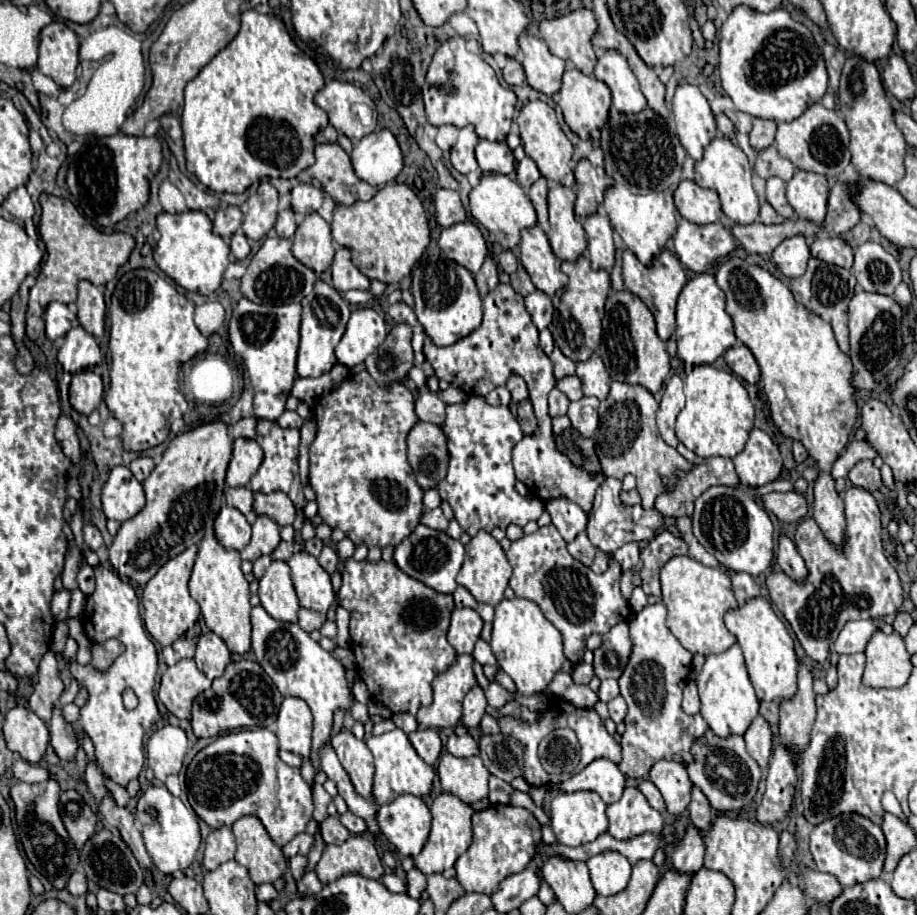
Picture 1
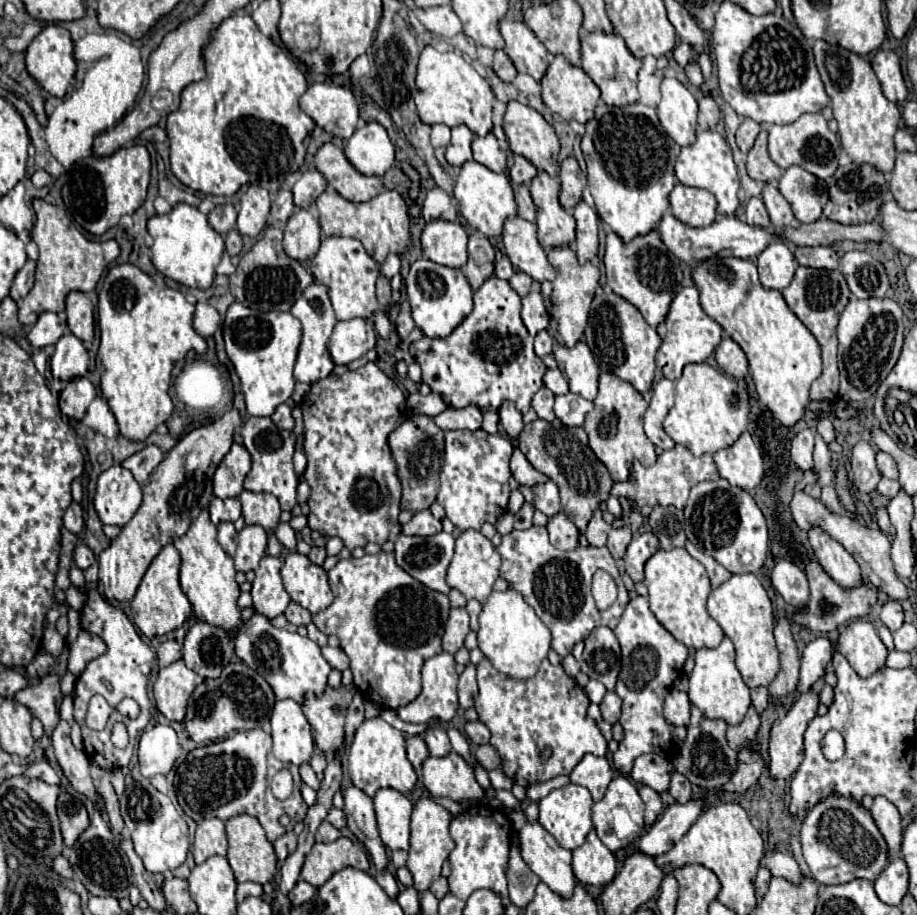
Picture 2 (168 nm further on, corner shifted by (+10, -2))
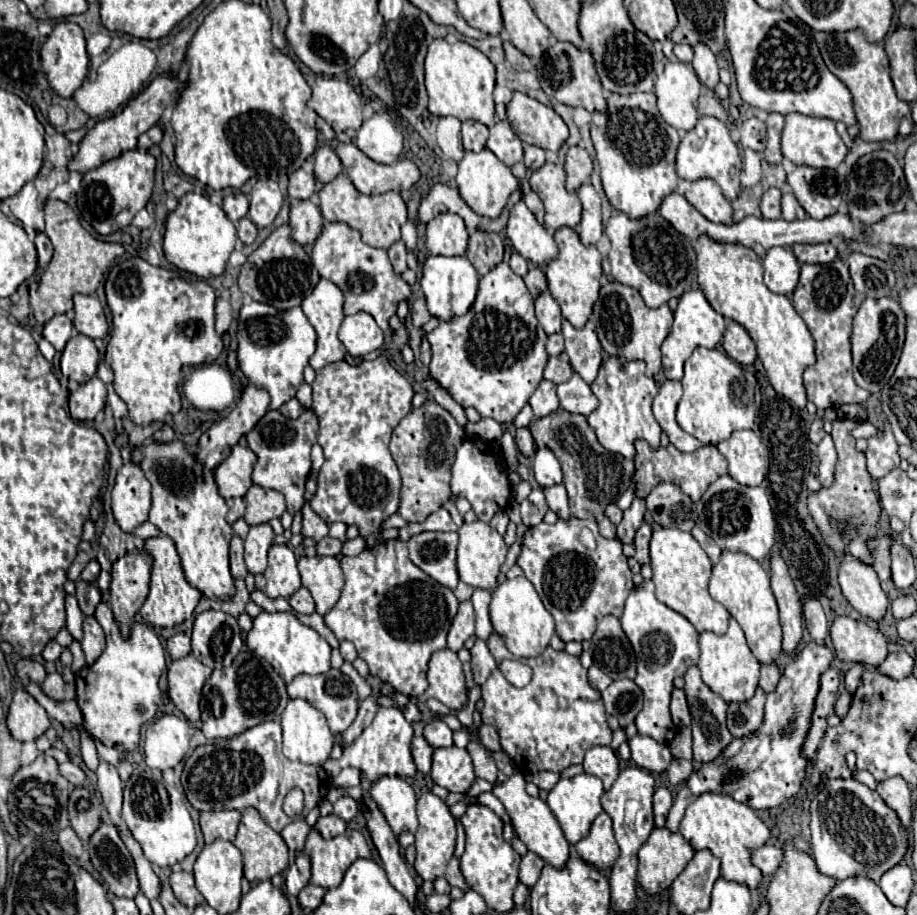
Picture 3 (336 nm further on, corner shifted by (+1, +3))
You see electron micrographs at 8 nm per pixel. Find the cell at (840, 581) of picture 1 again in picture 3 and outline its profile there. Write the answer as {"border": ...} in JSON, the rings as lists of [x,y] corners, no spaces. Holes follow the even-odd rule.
{"border":[[[829,434],[819,442],[817,456],[819,456],[819,480],[821,480],[823,486],[831,486],[835,462],[837,462],[837,452],[835,452],[835,446],[833,446],[833,438]]]}

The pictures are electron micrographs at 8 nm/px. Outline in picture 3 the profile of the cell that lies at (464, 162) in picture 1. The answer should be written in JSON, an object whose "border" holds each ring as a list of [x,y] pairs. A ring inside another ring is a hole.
{"border":[[[477,120],[463,122],[463,146],[465,146],[465,150],[471,150],[471,152],[483,150],[487,136],[489,136],[489,130],[485,124],[481,124]]]}

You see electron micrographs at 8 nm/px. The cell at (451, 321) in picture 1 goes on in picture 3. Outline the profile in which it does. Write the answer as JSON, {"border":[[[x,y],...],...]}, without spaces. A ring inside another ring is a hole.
{"border":[[[429,256],[423,264],[421,288],[427,298],[427,308],[433,316],[441,320],[451,320],[453,316],[465,314],[475,300],[477,284],[479,284],[479,274],[465,256]]]}

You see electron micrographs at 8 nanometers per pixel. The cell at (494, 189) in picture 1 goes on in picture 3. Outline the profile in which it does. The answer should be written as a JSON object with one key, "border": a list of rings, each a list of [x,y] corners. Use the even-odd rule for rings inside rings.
{"border":[[[483,148],[481,152],[465,152],[465,156],[459,162],[459,172],[455,176],[455,182],[461,198],[469,204],[469,208],[479,216],[489,216],[489,218],[497,218],[501,214],[511,192],[519,186],[511,170],[489,148]]]}

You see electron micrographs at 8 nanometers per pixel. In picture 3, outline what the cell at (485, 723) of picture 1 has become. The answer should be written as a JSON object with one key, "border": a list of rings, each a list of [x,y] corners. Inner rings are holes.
{"border":[[[481,726],[479,730],[479,736],[481,736],[481,744],[489,750],[489,752],[499,752],[501,750],[501,744],[499,744],[499,736],[497,736],[497,730],[493,726]]]}

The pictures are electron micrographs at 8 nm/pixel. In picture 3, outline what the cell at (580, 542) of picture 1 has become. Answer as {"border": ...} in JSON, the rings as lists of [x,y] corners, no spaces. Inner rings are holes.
{"border":[[[555,484],[551,488],[543,488],[543,494],[545,494],[545,500],[547,500],[549,508],[553,512],[557,512],[559,518],[569,518],[571,516],[569,502],[567,502],[567,492],[565,492],[563,484]]]}

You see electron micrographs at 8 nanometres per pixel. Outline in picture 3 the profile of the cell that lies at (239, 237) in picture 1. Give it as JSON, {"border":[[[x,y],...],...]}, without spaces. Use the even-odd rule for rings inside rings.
{"border":[[[245,216],[245,218],[241,218],[239,224],[237,224],[237,234],[239,234],[239,238],[243,240],[243,244],[251,244],[251,242],[257,238],[257,226]]]}

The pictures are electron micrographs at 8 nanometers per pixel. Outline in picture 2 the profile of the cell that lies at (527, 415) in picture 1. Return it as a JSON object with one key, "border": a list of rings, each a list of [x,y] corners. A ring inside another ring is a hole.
{"border":[[[536,419],[524,425],[522,433],[518,435],[518,447],[538,471],[548,475],[558,485],[562,511],[580,529],[580,533],[584,533],[594,509],[608,499],[608,491],[614,483],[608,469],[602,463],[598,463],[596,455],[588,447],[584,429],[566,427],[558,419],[552,423]]]}

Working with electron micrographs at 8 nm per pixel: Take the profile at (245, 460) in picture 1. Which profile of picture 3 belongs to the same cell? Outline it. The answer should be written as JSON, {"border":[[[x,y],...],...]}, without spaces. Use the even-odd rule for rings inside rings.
{"border":[[[247,446],[231,448],[231,454],[215,468],[215,482],[223,498],[243,498],[249,490],[251,470],[257,462],[257,456]]]}

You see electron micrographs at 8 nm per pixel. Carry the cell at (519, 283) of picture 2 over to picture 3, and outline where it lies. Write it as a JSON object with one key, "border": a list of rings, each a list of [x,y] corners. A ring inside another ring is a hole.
{"border":[[[531,268],[523,280],[525,280],[533,298],[537,298],[541,292],[547,292],[547,278],[541,268]]]}

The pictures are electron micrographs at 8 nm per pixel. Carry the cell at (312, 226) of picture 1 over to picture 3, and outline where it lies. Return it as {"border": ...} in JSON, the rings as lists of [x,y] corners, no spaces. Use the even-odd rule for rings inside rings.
{"border":[[[299,200],[291,204],[291,236],[299,244],[313,244],[323,230],[321,208],[311,200]]]}

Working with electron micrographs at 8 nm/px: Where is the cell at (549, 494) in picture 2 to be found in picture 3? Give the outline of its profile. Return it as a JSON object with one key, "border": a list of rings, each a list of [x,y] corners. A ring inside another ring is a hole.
{"border":[[[537,448],[533,470],[535,470],[535,480],[539,482],[541,488],[563,482],[561,464],[559,464],[557,456],[551,452],[551,448]]]}

